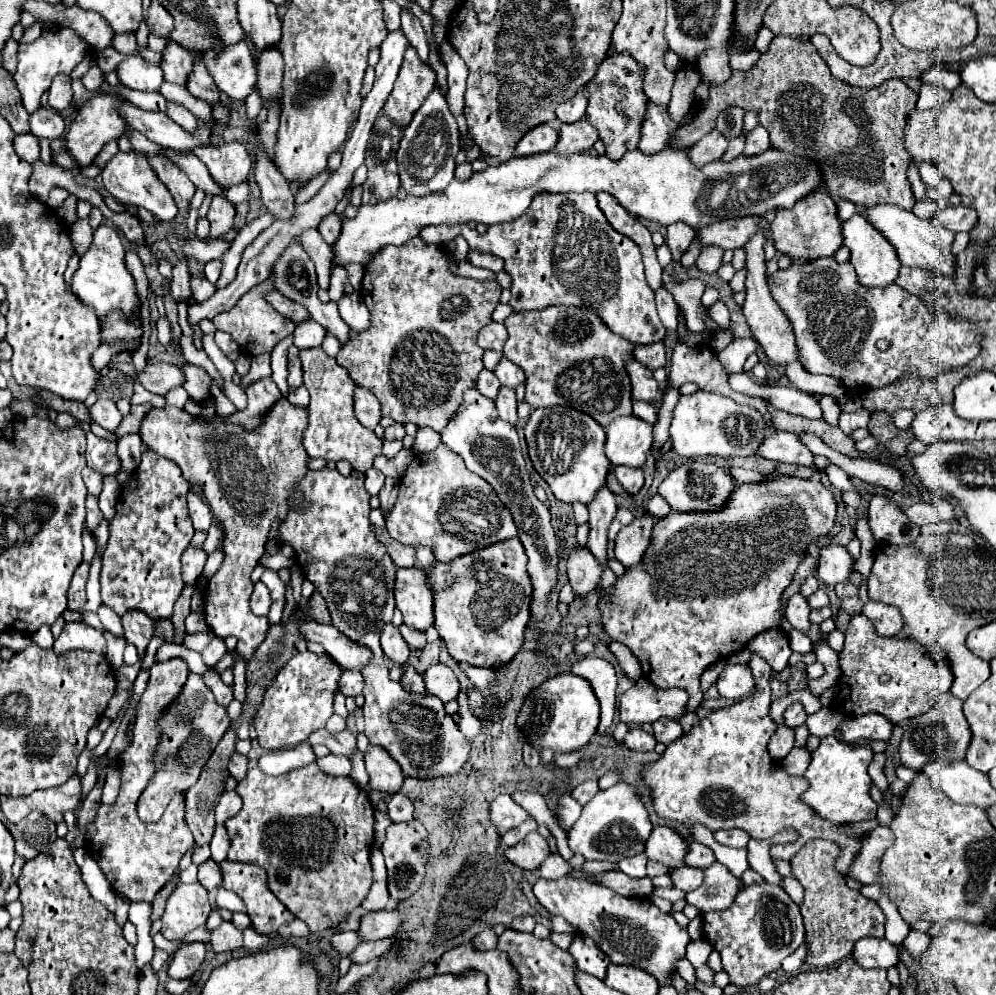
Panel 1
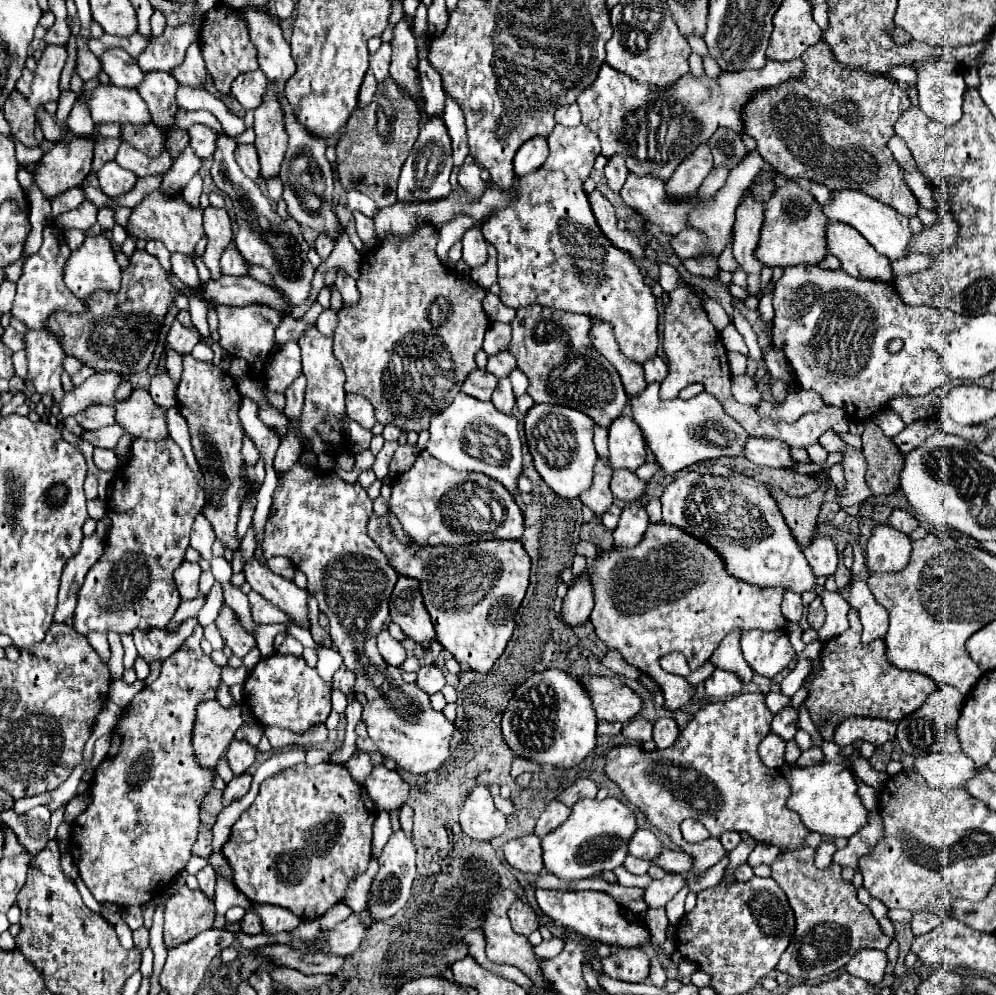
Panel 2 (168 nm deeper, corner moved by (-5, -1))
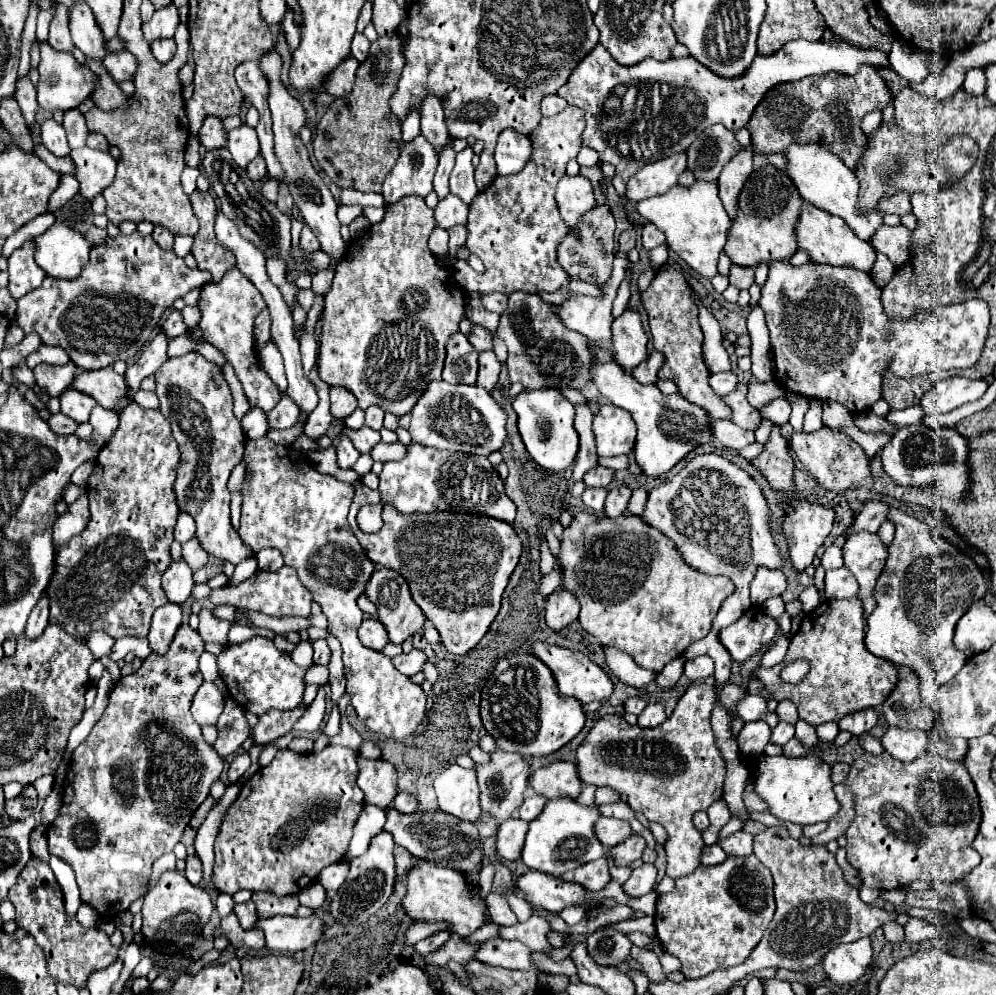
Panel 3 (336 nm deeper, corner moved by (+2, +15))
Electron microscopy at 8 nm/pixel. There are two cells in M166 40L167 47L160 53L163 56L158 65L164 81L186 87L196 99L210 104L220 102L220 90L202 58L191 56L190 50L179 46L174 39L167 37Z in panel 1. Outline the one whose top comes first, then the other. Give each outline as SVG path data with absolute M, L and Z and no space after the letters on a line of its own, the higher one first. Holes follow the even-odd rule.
M167 37L166 40L167 47L160 53L163 56L158 67L163 72L164 81L186 87L188 72L192 70L193 56L190 55L190 50L179 46L174 39Z
M193 57L192 70L188 72L186 89L196 99L202 99L210 104L220 102L220 90L201 57Z

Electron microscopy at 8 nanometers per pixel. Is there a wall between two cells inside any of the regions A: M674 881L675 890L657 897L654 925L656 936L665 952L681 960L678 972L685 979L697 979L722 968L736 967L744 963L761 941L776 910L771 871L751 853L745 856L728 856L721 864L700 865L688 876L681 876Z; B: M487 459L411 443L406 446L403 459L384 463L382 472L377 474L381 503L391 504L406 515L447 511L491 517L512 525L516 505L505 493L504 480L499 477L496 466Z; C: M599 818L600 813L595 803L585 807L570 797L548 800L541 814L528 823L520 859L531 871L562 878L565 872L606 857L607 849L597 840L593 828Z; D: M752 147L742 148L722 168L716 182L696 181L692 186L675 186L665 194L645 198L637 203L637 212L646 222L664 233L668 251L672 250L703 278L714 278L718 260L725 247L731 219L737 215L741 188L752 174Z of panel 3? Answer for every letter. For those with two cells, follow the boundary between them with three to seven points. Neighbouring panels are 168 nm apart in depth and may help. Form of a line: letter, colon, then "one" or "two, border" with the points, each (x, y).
A: one
B: one
C: one
D: two, border (716, 182), (722, 207), (730, 219)

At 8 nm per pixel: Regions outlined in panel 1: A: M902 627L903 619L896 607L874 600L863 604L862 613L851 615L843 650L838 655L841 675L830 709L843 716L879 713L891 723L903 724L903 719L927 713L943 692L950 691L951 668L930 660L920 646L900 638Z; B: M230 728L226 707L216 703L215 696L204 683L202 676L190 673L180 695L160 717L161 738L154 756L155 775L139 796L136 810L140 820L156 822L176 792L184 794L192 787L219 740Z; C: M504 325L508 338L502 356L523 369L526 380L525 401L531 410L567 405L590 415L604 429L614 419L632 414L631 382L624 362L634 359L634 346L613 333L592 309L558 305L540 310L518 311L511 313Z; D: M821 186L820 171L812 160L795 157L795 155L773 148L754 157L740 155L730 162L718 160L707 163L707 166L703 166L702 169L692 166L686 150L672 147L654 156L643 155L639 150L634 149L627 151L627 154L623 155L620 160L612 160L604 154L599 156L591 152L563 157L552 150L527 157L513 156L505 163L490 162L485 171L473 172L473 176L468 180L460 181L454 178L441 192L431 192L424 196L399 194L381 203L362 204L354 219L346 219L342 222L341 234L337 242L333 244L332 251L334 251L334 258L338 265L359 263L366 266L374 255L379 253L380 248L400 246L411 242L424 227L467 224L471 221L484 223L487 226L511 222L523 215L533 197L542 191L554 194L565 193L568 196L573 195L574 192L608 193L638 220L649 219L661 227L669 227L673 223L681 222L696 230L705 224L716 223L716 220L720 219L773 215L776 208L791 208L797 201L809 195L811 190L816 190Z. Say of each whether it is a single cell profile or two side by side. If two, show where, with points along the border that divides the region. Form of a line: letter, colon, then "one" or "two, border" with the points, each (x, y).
A: two, border (862, 613), (878, 635), (897, 636)
B: one
C: one
D: one

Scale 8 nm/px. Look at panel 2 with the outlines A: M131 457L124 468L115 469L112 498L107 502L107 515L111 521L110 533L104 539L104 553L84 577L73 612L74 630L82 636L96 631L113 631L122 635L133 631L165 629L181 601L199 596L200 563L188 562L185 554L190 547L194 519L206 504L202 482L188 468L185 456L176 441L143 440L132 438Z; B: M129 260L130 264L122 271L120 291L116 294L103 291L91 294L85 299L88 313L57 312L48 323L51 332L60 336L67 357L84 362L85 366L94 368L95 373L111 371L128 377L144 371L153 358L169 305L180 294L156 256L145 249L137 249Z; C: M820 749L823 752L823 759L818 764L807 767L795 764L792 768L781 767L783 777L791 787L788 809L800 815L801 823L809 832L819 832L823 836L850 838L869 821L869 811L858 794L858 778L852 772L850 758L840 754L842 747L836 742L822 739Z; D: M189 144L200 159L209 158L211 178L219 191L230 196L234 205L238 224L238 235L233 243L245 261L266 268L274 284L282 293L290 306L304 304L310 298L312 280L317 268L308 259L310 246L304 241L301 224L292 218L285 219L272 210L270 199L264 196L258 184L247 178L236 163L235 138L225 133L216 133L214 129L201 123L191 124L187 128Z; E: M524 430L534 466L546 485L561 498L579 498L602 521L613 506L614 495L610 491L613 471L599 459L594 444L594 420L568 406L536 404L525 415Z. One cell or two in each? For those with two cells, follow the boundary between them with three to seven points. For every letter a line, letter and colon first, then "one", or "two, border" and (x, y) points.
A: two, border (184, 559), (172, 573), (172, 580), (181, 600)
B: one
C: one
D: two, border (217, 133), (216, 145), (210, 159)
E: two, border (598, 458), (593, 468), (591, 485), (579, 497)

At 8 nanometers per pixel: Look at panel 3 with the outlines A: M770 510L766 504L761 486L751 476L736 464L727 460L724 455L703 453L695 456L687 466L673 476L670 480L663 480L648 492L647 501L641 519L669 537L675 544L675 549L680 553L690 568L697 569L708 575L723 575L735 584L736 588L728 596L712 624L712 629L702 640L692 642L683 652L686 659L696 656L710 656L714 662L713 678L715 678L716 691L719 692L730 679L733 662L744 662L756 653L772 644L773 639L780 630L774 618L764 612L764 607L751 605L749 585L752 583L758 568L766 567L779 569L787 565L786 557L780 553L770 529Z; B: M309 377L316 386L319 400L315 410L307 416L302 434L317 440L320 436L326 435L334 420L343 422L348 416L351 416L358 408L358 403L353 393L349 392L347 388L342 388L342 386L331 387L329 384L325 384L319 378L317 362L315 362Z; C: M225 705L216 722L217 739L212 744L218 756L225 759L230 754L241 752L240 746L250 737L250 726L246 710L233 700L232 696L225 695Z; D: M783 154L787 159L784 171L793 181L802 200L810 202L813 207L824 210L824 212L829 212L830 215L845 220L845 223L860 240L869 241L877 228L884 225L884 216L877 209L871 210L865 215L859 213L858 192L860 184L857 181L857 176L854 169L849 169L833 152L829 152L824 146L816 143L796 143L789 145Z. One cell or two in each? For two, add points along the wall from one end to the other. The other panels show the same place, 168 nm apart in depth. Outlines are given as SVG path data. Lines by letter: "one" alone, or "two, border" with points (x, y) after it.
A: two, border (751, 606), (732, 623), (723, 626), (717, 633), (718, 641), (734, 661)
B: two, border (331, 387), (328, 390), (330, 400), (329, 412), (335, 419)
C: one
D: one

